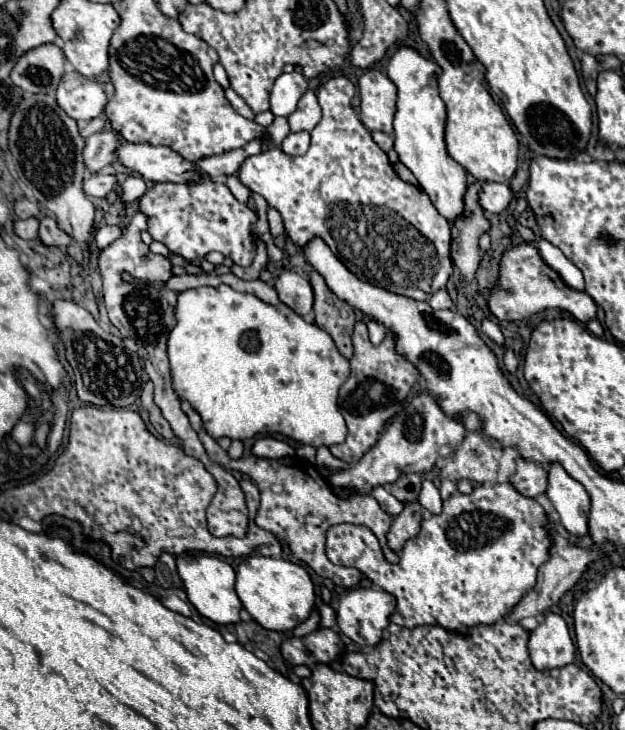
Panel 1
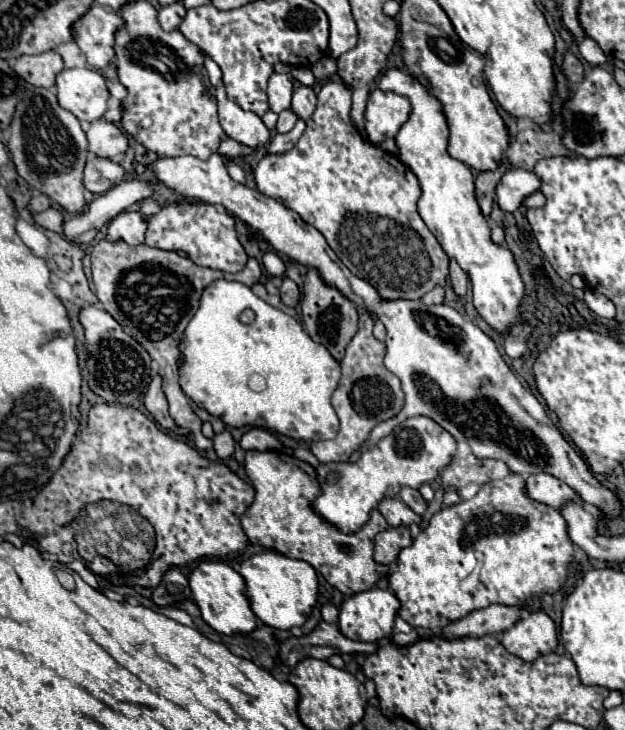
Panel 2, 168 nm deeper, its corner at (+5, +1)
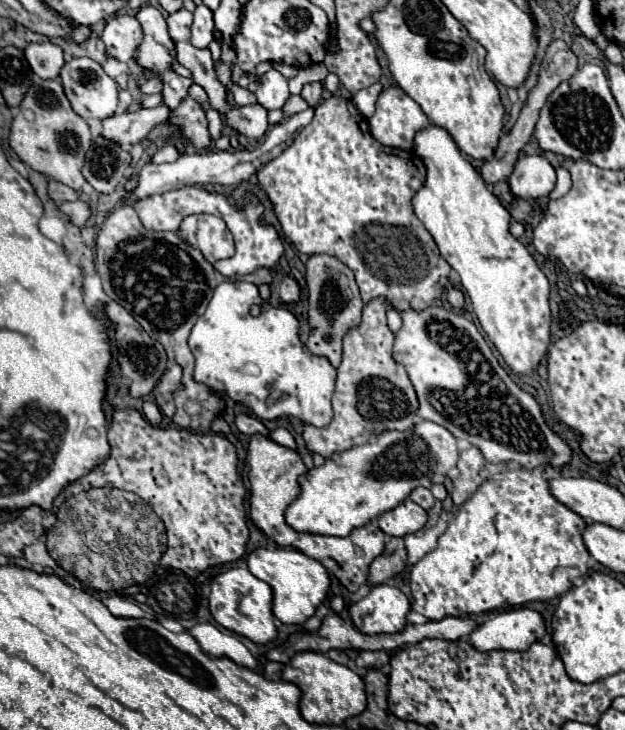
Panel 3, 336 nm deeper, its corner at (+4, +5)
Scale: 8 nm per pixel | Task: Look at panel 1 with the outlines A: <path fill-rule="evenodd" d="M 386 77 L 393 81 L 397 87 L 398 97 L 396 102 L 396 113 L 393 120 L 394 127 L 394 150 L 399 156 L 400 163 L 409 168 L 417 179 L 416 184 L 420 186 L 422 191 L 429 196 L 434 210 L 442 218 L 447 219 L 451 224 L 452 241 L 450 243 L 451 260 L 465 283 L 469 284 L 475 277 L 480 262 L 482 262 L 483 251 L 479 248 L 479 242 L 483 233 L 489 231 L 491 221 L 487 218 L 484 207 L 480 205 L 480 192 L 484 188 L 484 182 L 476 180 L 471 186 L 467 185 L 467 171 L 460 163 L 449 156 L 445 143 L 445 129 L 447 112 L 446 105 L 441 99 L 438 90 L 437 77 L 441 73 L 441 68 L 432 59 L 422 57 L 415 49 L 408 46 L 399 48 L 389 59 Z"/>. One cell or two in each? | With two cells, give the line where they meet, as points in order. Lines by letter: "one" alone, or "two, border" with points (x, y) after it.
A: two, border (468, 186), (464, 194), (463, 218), (451, 225)

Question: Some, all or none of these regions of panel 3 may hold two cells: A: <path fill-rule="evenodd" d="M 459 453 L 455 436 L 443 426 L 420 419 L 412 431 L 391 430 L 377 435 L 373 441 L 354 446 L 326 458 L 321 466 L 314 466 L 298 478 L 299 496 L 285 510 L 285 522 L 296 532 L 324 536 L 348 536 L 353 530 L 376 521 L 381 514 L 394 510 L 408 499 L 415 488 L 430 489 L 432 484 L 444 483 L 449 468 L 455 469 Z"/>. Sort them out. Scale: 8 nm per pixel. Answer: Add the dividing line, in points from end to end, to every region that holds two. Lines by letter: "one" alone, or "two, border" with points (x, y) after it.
A: one

